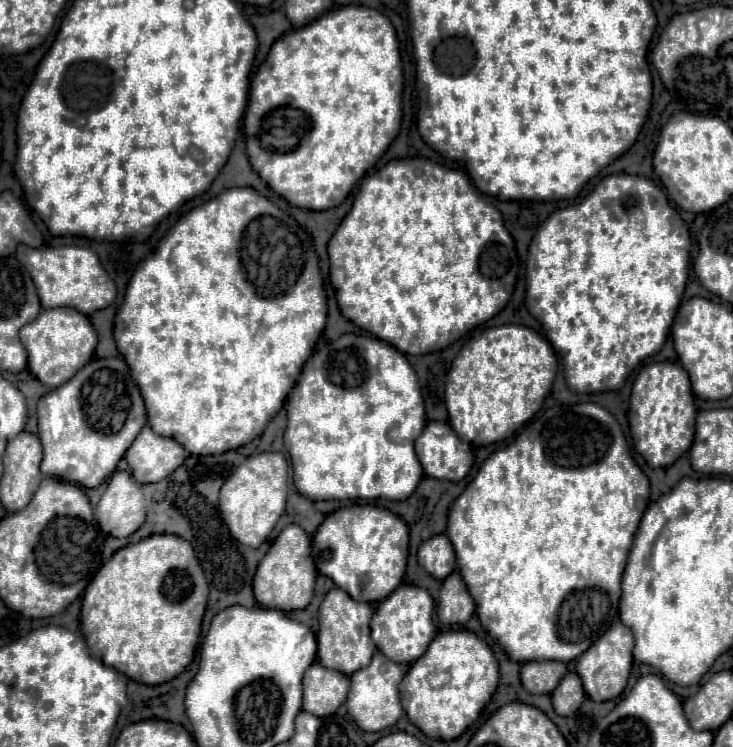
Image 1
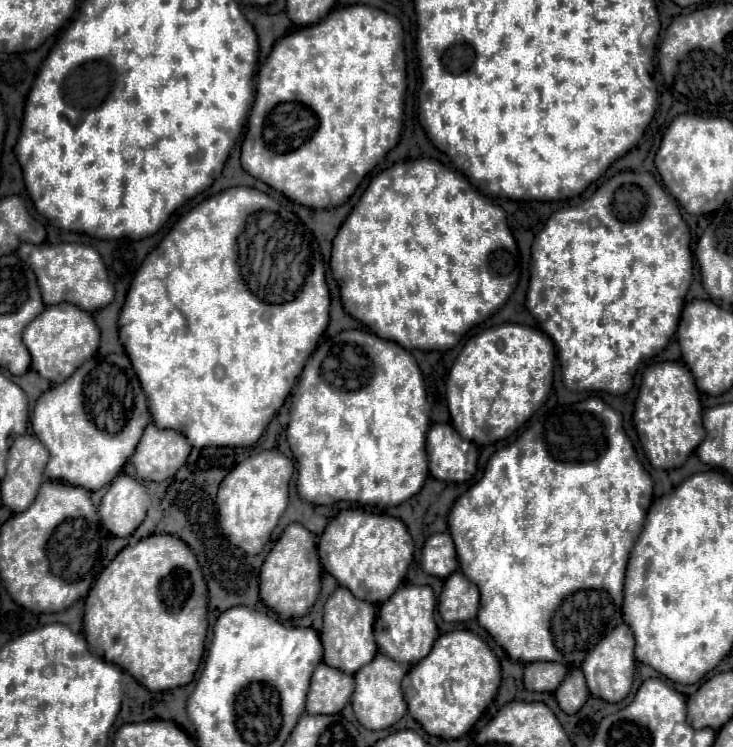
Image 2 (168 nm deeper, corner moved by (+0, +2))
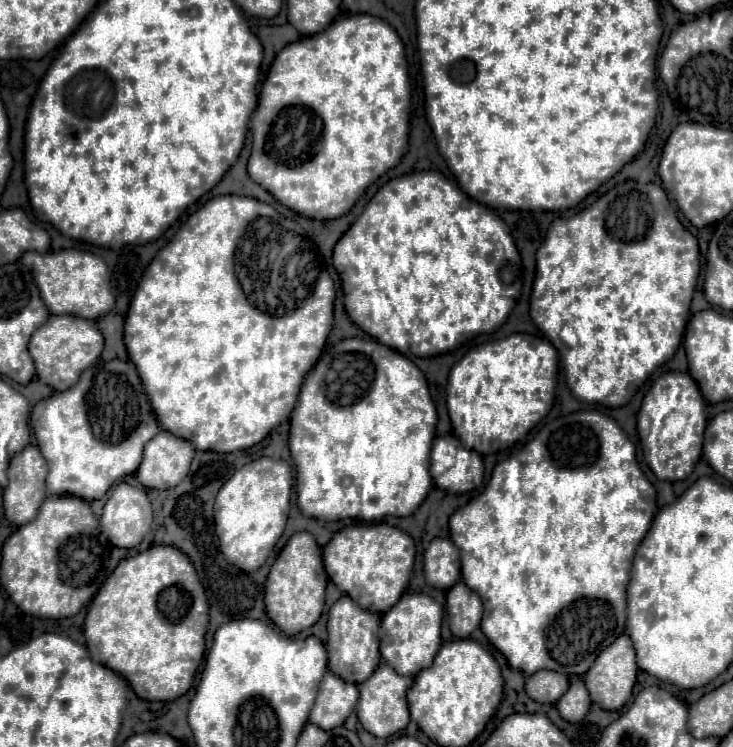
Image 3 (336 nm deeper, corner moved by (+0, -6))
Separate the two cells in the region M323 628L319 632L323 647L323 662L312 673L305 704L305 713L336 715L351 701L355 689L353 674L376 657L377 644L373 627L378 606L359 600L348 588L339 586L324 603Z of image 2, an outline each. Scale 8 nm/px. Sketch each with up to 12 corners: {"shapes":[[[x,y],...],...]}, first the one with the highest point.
{"shapes":[[[339,586],[324,603],[323,661],[355,674],[376,657],[378,606]],[[320,662],[305,713],[336,715],[351,701],[354,677]]]}

